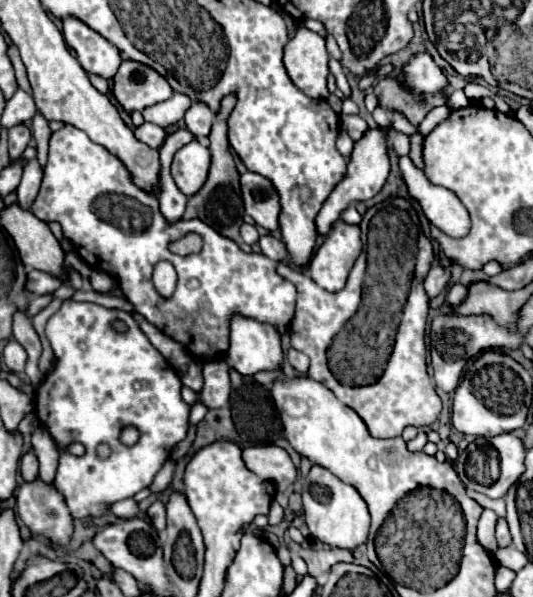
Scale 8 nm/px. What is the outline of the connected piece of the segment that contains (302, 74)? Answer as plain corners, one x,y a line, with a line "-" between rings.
297,28
295,36
285,46
285,68
293,84
307,96
325,100
329,54
325,50
325,38
307,28

